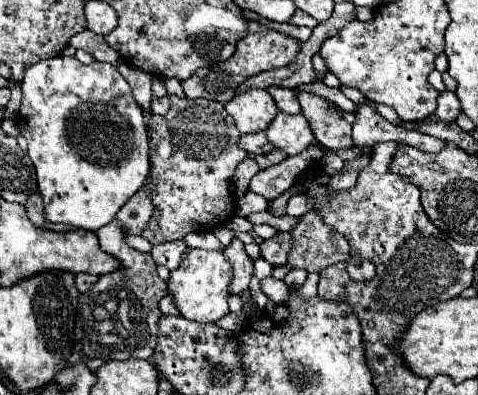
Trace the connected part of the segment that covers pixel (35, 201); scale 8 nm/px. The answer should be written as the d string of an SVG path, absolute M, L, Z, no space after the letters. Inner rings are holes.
M32 194L32 196L28 198L26 210L28 210L28 218L30 218L36 226L40 226L40 228L46 226L46 218L44 218L44 202L42 202L42 196L40 196L40 194Z

